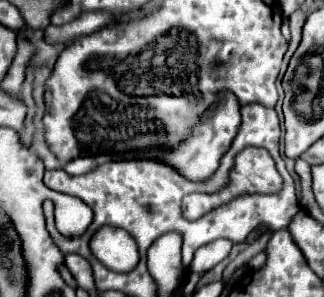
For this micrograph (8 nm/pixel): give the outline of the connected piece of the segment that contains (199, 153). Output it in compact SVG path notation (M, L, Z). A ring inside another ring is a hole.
M226 89L218 91L208 113L204 113L204 117L200 117L200 121L196 123L196 129L192 129L192 137L188 137L184 145L170 149L170 153L162 161L178 169L190 181L204 181L218 169L218 161L224 155L224 151L230 147L238 131L238 125L240 125L240 103L236 101L236 95Z

